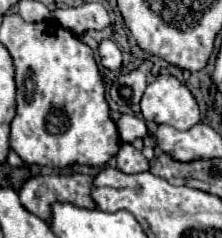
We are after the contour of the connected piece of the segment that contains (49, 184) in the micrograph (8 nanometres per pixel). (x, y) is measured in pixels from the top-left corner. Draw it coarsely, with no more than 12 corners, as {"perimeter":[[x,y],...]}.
{"perimeter":[[54,173],[26,179],[22,205],[50,219],[54,201],[92,209],[92,177]]}

